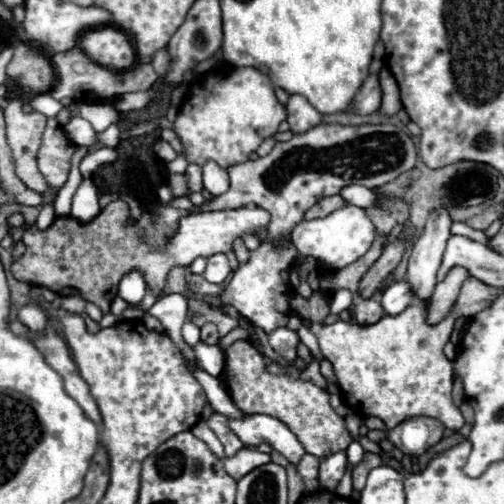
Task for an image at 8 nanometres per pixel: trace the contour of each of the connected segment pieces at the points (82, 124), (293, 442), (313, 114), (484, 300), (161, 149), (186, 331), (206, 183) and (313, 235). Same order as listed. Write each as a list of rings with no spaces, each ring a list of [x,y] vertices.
[[[73,117],[65,127],[63,127],[67,139],[75,145],[83,145],[87,149],[97,145],[97,131],[91,127],[89,121],[81,119],[81,117]]]
[[[247,415],[243,419],[227,419],[227,425],[247,447],[259,447],[261,443],[267,443],[293,465],[299,465],[301,457],[305,455],[299,439],[275,417]]]
[[[291,95],[287,103],[287,123],[291,133],[305,133],[321,123],[321,113],[301,95]]]
[[[467,277],[451,315],[435,327],[425,323],[427,303],[411,303],[403,313],[395,317],[385,315],[373,325],[345,323],[341,319],[333,325],[321,325],[305,319],[303,325],[307,325],[317,337],[323,357],[331,361],[345,401],[353,411],[367,417],[379,417],[387,429],[397,427],[409,417],[425,415],[439,419],[451,431],[459,431],[465,421],[459,407],[451,401],[453,363],[443,355],[443,347],[449,341],[457,317],[475,317],[501,293],[503,289],[495,289],[475,277]]]
[[[167,141],[155,143],[155,145],[153,145],[153,151],[155,151],[155,155],[159,155],[163,161],[171,161],[171,159],[177,157],[177,153],[173,151],[173,147],[171,147]]]
[[[185,321],[185,325],[183,325],[183,339],[185,339],[185,343],[191,349],[195,349],[195,345],[199,343],[199,327],[195,327],[191,321]]]
[[[207,161],[203,165],[203,187],[211,195],[221,195],[229,189],[229,175],[225,169],[221,169],[217,163]]]
[[[345,205],[333,211],[329,217],[301,221],[299,225],[295,225],[291,239],[293,239],[295,249],[299,251],[299,257],[315,257],[317,261],[325,265],[327,275],[331,275],[347,267],[349,263],[355,263],[359,257],[363,257],[369,251],[371,243],[375,241],[375,227],[361,207]]]

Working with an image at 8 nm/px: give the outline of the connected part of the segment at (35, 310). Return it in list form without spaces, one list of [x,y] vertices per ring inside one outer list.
[[[23,305],[23,307],[19,307],[17,319],[23,325],[27,325],[31,331],[37,331],[37,333],[43,333],[45,323],[47,323],[45,313],[39,307],[35,307],[35,305]]]

